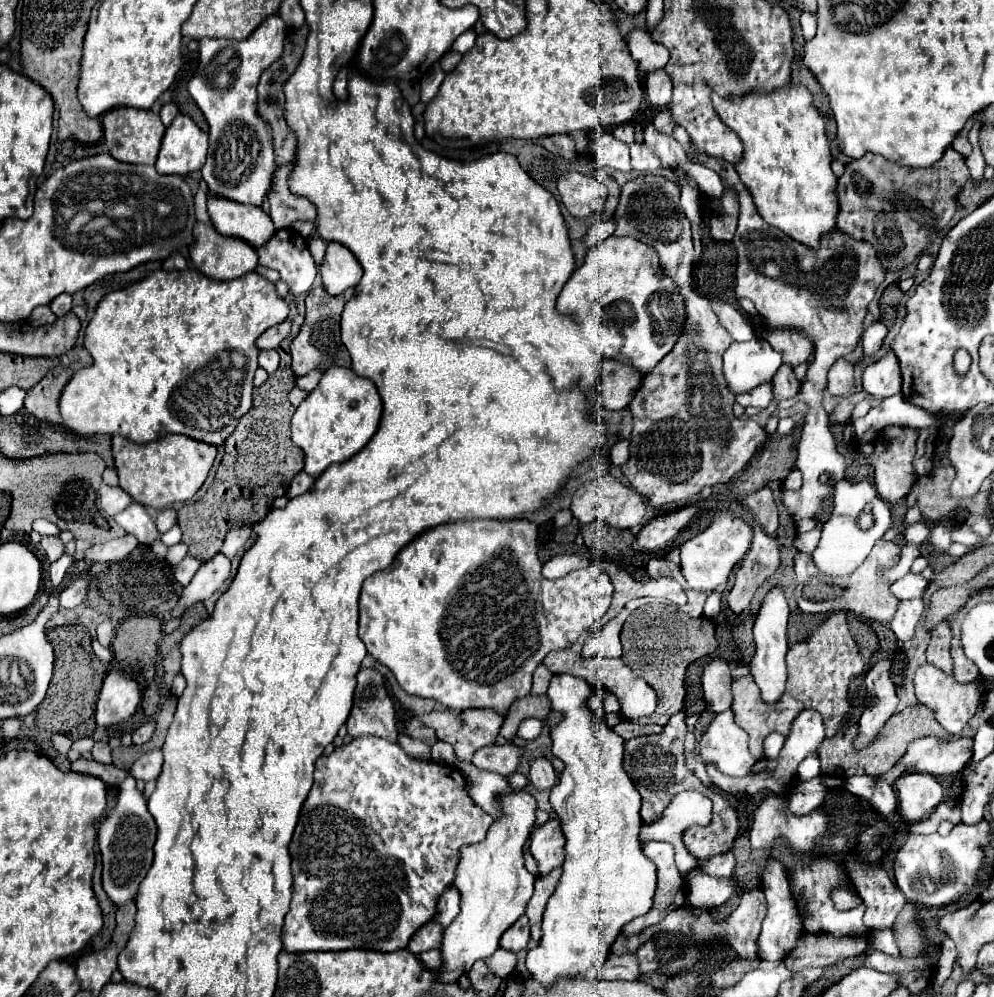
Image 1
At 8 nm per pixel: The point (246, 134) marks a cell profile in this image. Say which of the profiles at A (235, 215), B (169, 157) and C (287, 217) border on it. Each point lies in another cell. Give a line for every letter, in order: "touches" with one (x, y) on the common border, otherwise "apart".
A: touches (235, 201)
B: touches (207, 151)
C: touches (271, 184)

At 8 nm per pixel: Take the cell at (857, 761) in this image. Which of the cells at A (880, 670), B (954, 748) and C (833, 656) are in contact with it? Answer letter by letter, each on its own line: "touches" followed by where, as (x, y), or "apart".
A: touches (874, 738)
B: touches (923, 737)
C: touches (835, 733)

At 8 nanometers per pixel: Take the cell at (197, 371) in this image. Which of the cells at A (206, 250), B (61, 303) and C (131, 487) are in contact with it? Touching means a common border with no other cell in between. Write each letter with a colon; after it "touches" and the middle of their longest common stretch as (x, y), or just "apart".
A: touches (217, 279)
B: apart
C: touches (165, 435)

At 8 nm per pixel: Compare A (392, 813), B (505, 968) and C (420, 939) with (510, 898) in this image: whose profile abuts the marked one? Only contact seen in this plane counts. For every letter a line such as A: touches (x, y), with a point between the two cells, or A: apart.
A: touches (464, 846)
B: touches (492, 954)
C: touches (441, 938)

